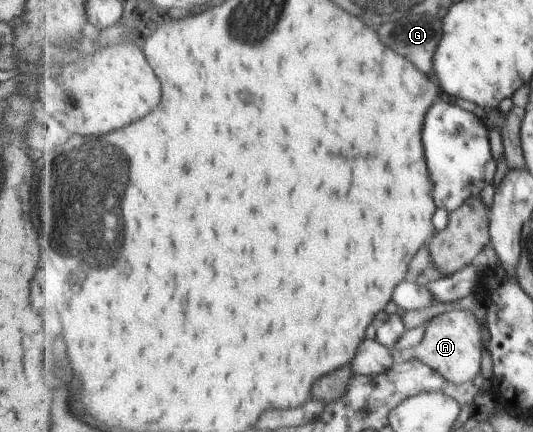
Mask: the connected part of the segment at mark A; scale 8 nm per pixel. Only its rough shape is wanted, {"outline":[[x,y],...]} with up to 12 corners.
{"outline":[[455,309],[425,323],[422,340],[392,350],[447,381],[481,374],[480,322]]}

